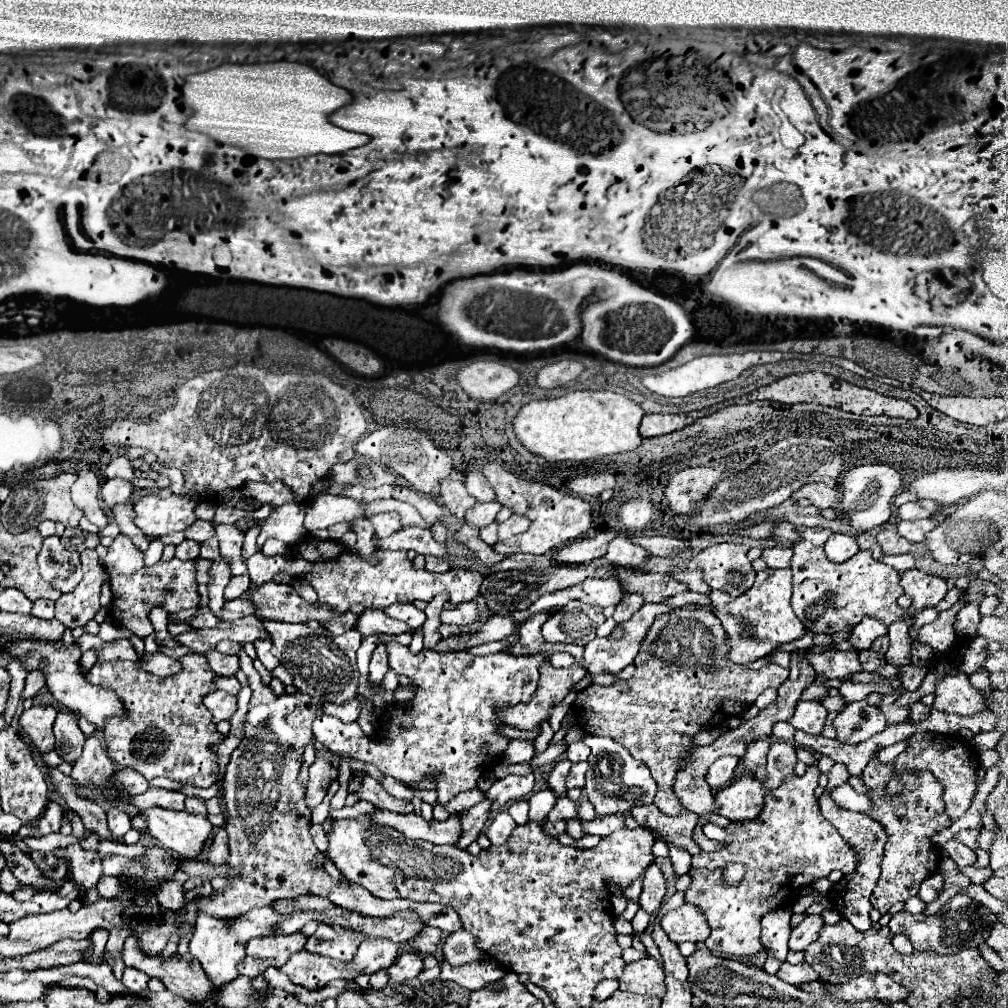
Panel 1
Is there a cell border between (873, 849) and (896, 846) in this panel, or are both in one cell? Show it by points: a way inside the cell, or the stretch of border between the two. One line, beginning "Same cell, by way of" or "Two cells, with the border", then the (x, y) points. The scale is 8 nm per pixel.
Two cells, with the border (871, 815), (871, 819), (877, 820), (888, 833), (888, 842), (885, 845), (881, 866), (882, 873), (870, 897), (870, 902), (874, 908)

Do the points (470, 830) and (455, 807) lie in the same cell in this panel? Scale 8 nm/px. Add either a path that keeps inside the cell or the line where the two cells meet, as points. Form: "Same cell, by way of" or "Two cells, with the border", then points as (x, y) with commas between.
Two cells, with the border (459, 815), (460, 812), (463, 812), (464, 810), (471, 808), (472, 806), (474, 806), (474, 804), (481, 802), (483, 799)

